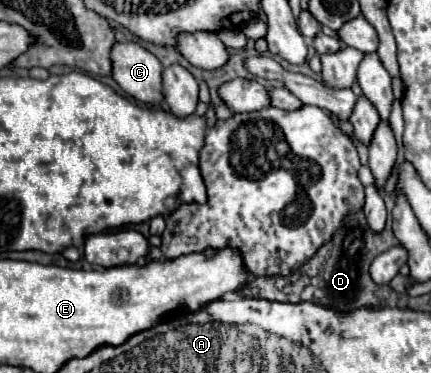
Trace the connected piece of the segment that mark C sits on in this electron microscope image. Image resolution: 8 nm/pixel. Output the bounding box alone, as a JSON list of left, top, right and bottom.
[111,42,161,104]

